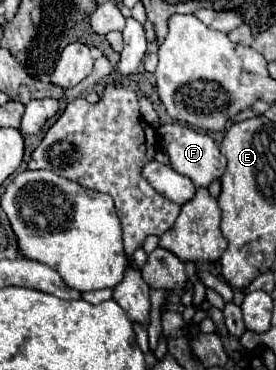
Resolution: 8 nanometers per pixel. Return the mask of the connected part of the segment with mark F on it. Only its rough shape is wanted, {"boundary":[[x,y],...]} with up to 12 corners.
{"boundary":[[161,125],[173,171],[209,187],[225,171],[217,143],[189,125]]}

